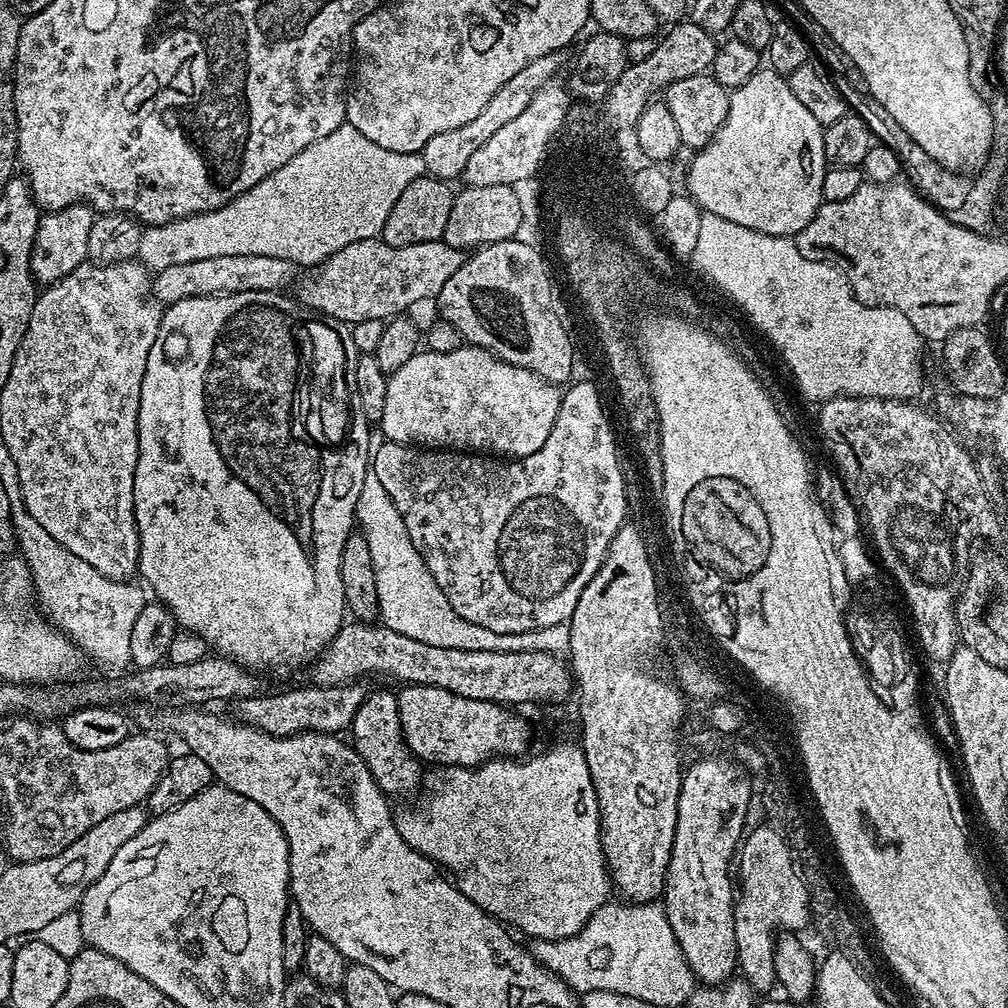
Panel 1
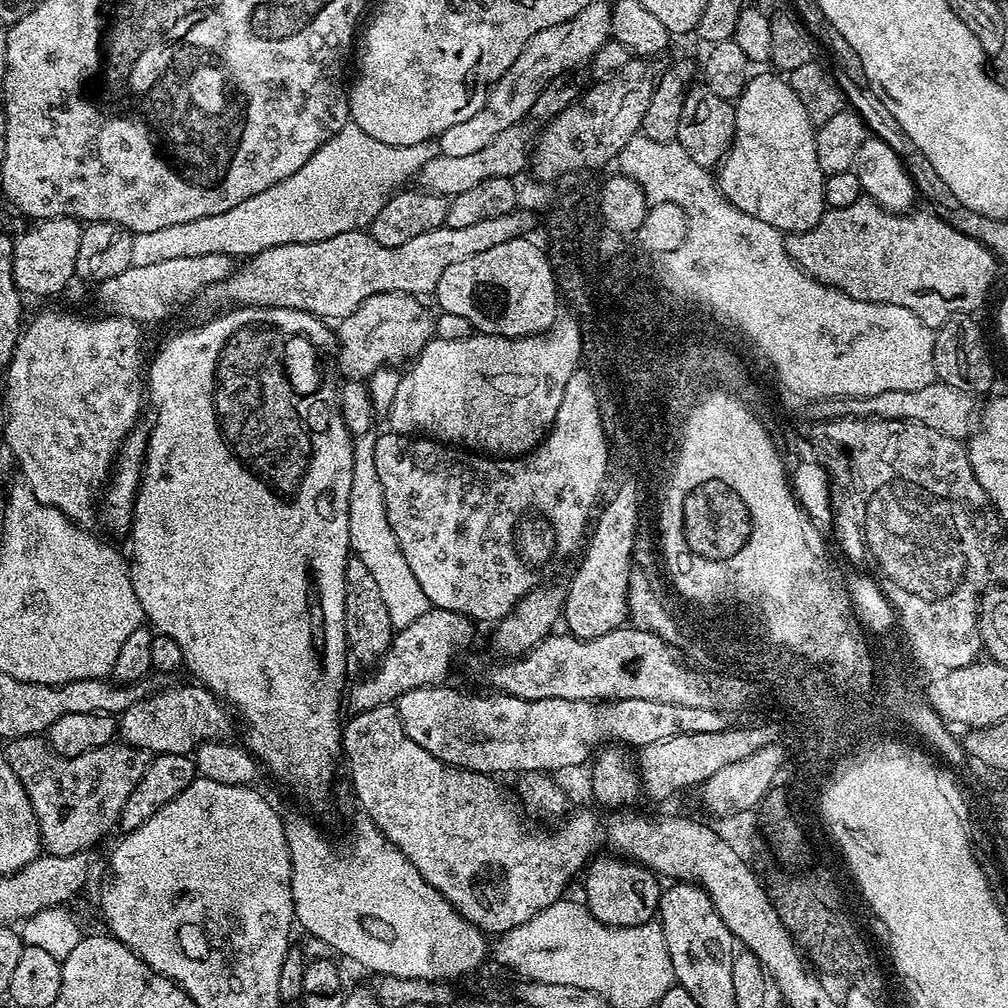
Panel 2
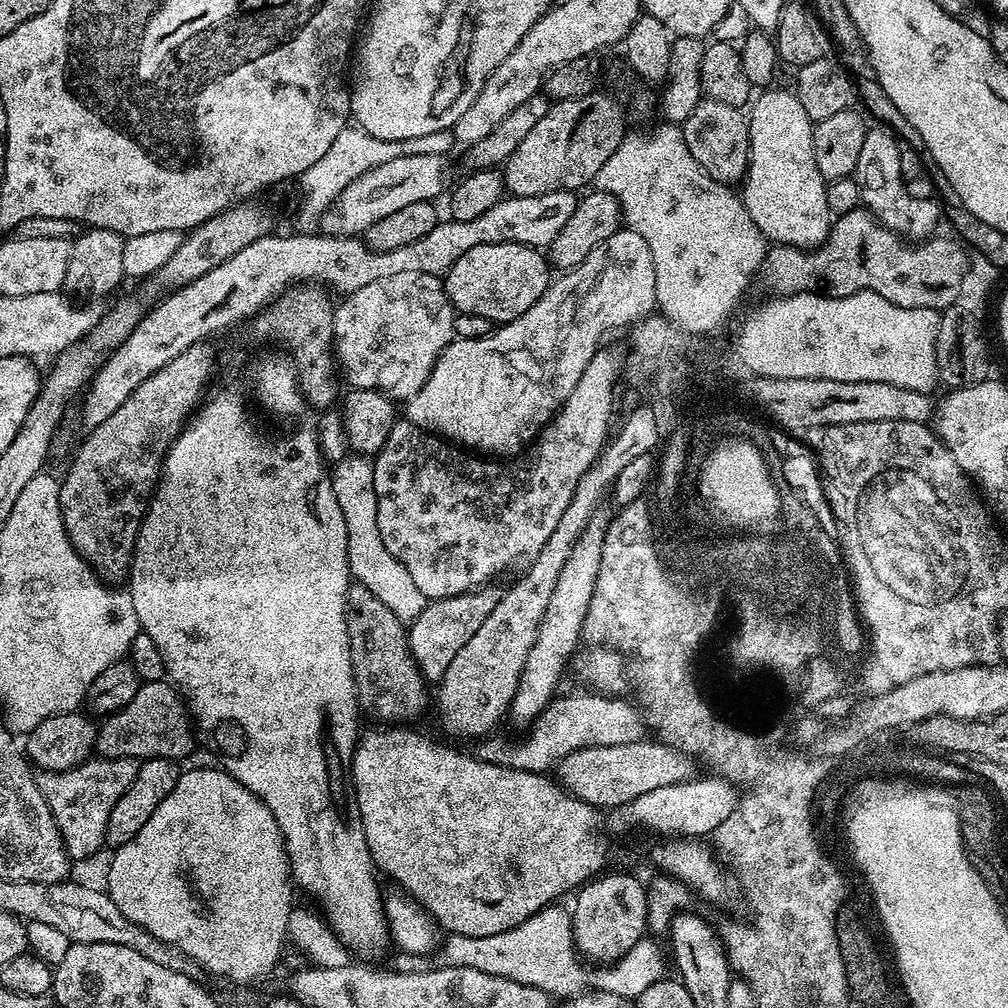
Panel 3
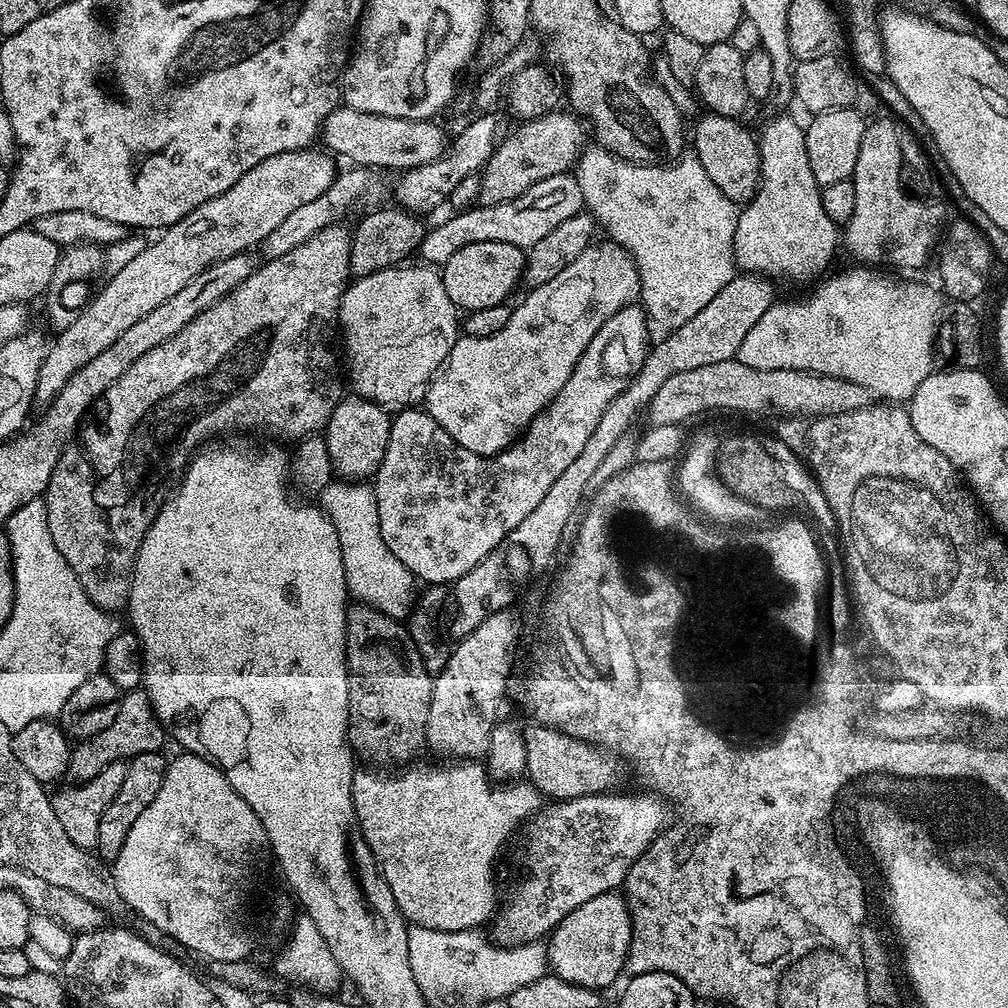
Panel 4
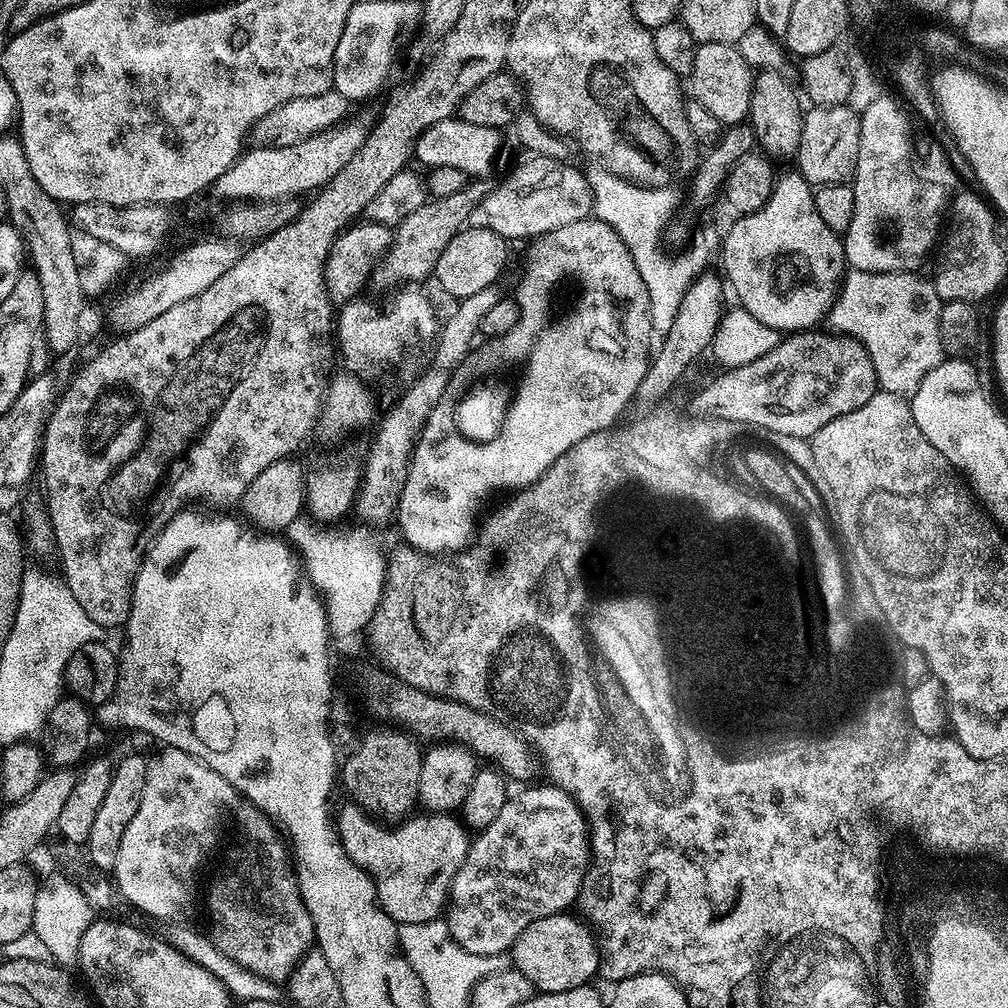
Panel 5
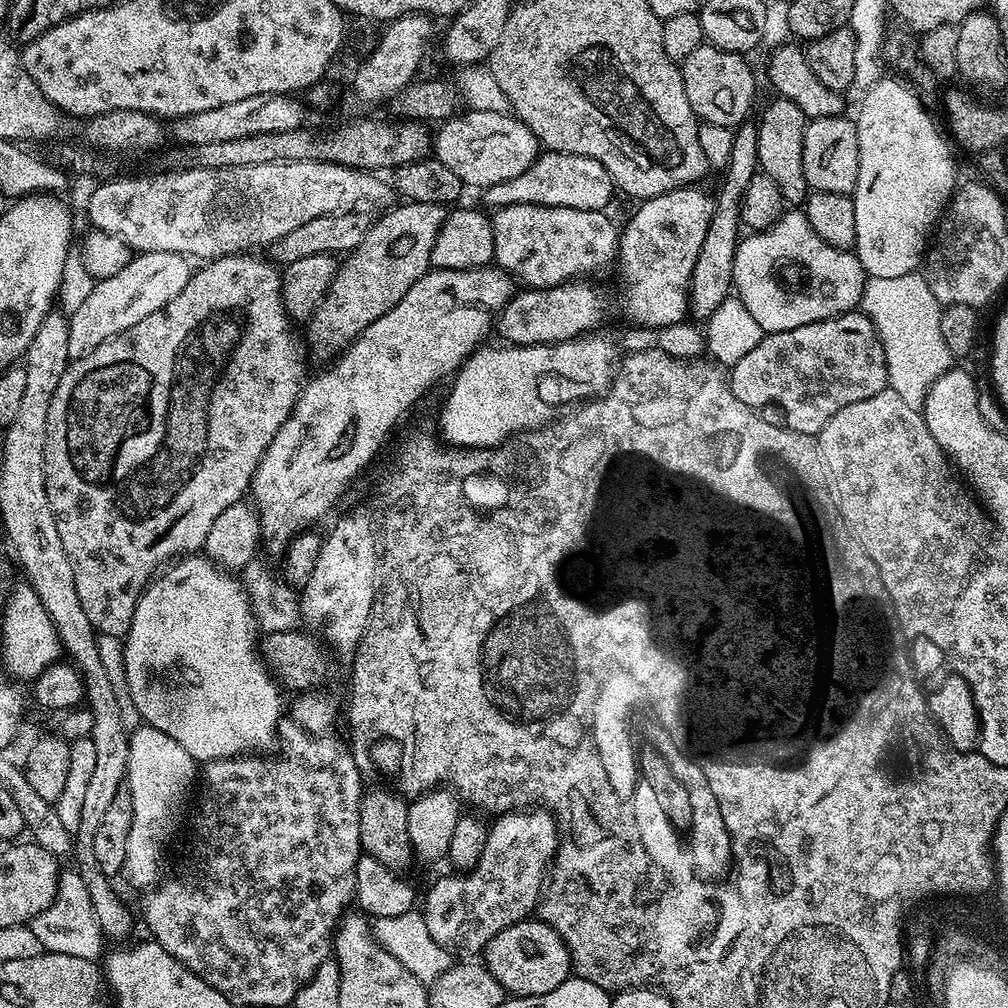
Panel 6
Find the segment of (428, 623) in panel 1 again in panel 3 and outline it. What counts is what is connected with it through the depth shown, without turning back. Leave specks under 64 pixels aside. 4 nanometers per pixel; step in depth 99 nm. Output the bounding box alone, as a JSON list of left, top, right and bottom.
[330,454,426,622]

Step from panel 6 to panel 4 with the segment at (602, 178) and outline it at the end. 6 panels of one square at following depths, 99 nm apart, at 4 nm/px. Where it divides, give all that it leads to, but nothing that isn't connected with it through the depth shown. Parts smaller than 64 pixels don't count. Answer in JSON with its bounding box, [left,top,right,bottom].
[419,172,584,266]

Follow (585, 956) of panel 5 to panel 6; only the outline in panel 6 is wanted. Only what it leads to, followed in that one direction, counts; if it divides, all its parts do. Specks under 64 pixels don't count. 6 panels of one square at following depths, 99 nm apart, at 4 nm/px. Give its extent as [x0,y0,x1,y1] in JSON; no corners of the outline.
[483,918,570,997]

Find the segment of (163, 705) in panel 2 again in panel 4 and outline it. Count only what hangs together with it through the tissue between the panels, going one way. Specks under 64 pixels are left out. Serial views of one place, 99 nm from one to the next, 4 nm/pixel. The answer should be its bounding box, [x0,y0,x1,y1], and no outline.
[67,690,166,782]

